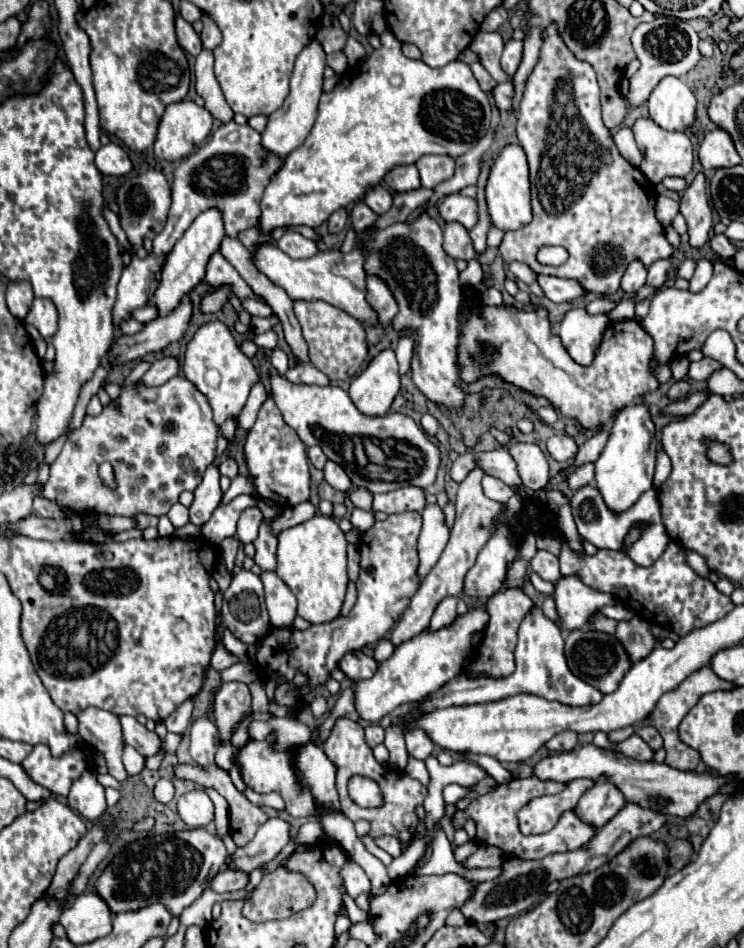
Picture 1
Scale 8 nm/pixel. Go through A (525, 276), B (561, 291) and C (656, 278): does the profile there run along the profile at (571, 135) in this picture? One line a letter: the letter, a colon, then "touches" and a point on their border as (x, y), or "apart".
A: touches (526, 265)
B: touches (566, 278)
C: touches (656, 260)

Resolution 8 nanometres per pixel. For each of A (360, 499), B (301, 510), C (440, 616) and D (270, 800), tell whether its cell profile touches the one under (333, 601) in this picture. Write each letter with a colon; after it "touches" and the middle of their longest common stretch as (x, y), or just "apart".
A: apart
B: touches (297, 523)
C: apart
D: apart

